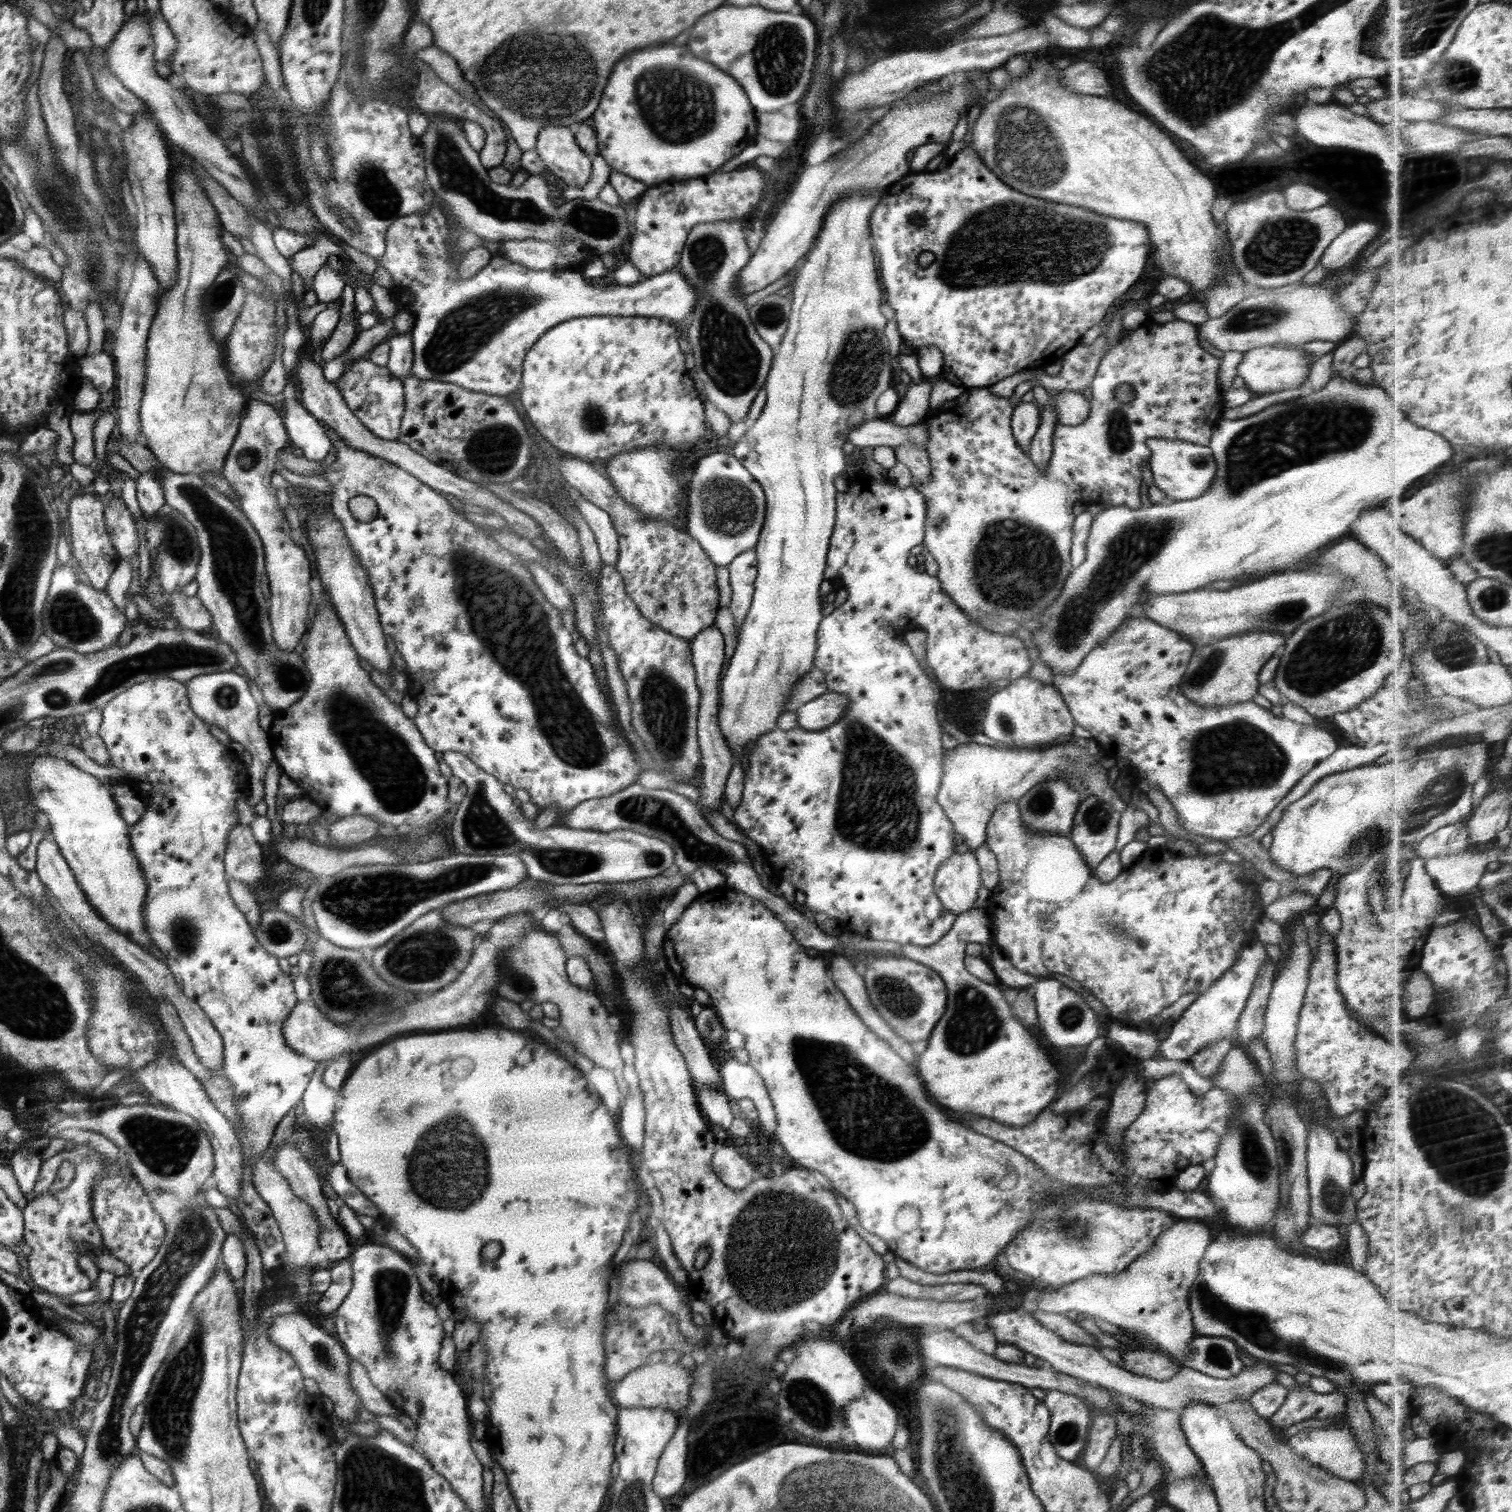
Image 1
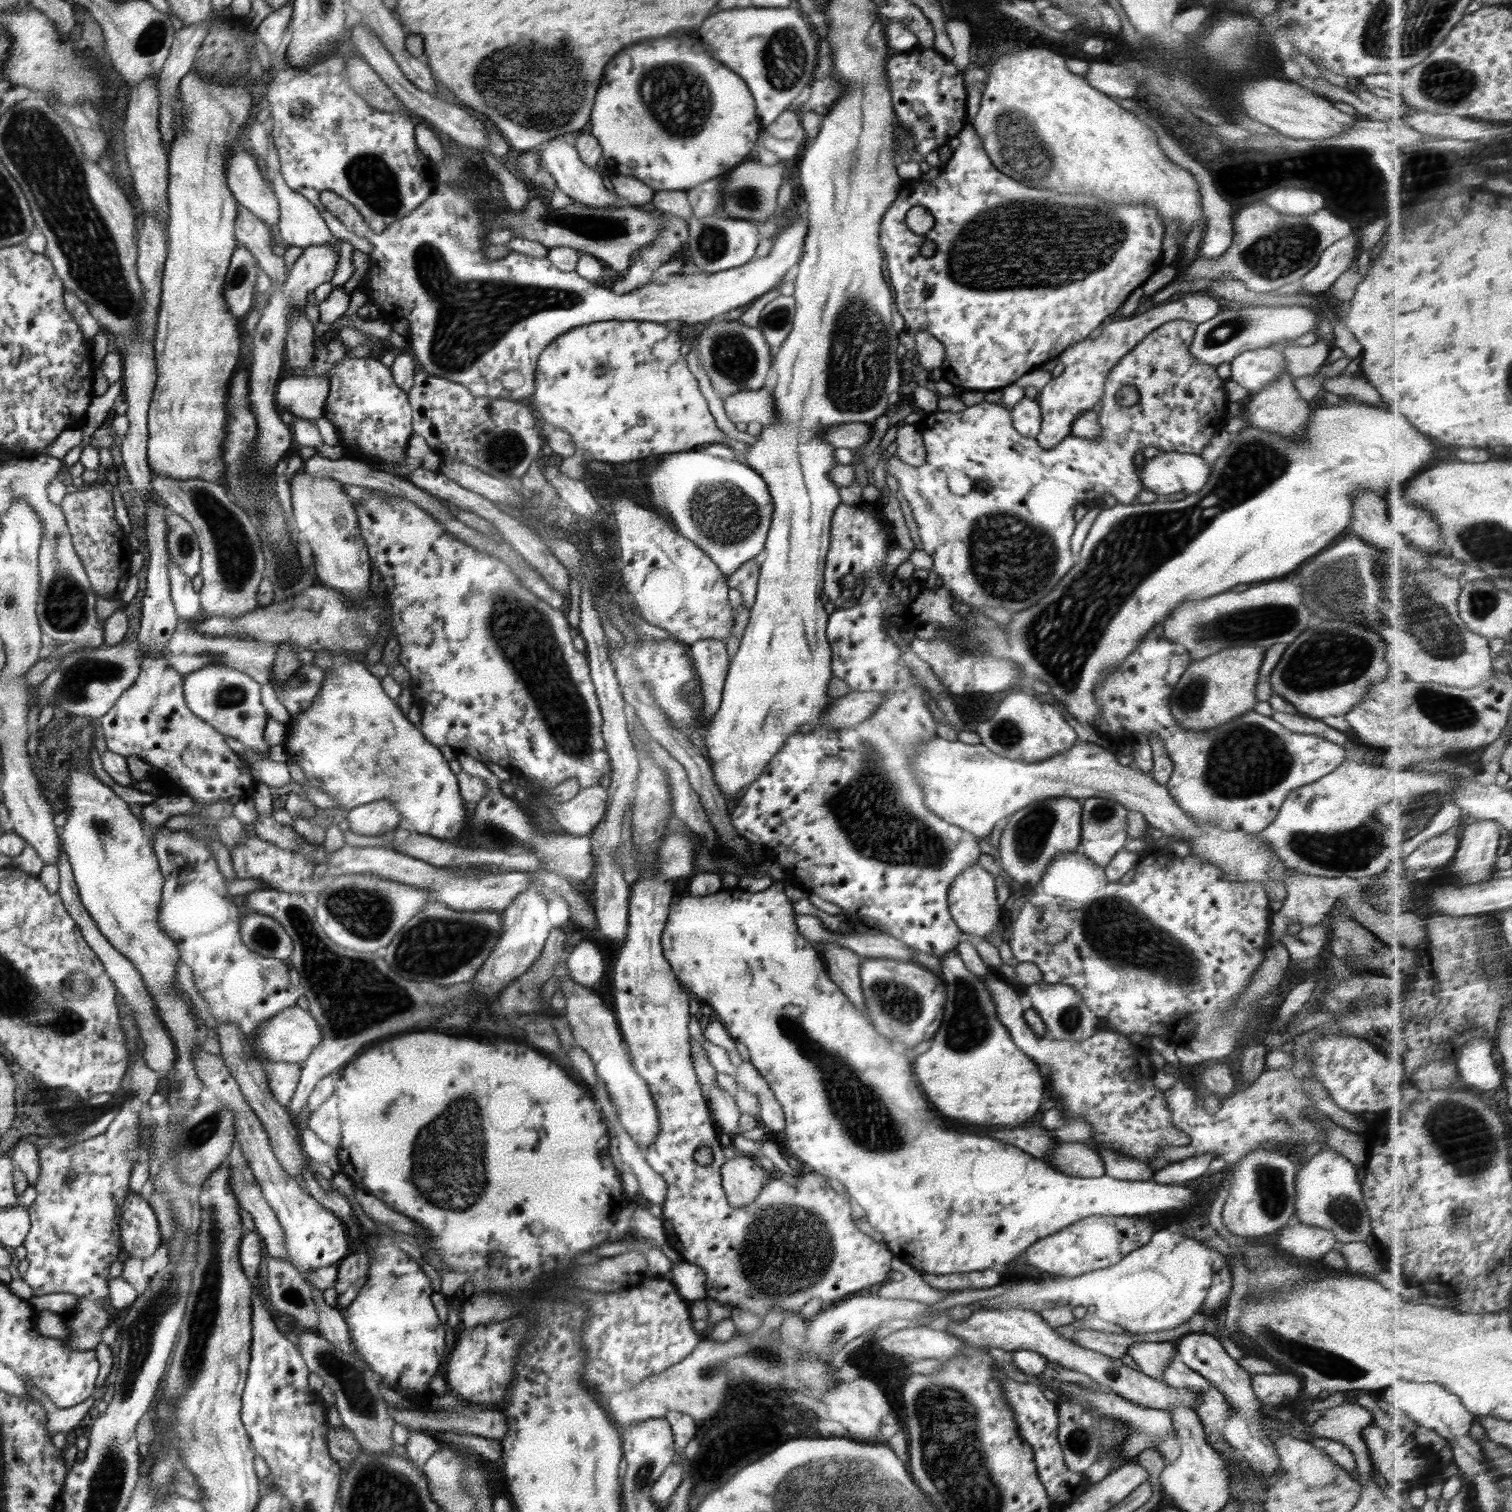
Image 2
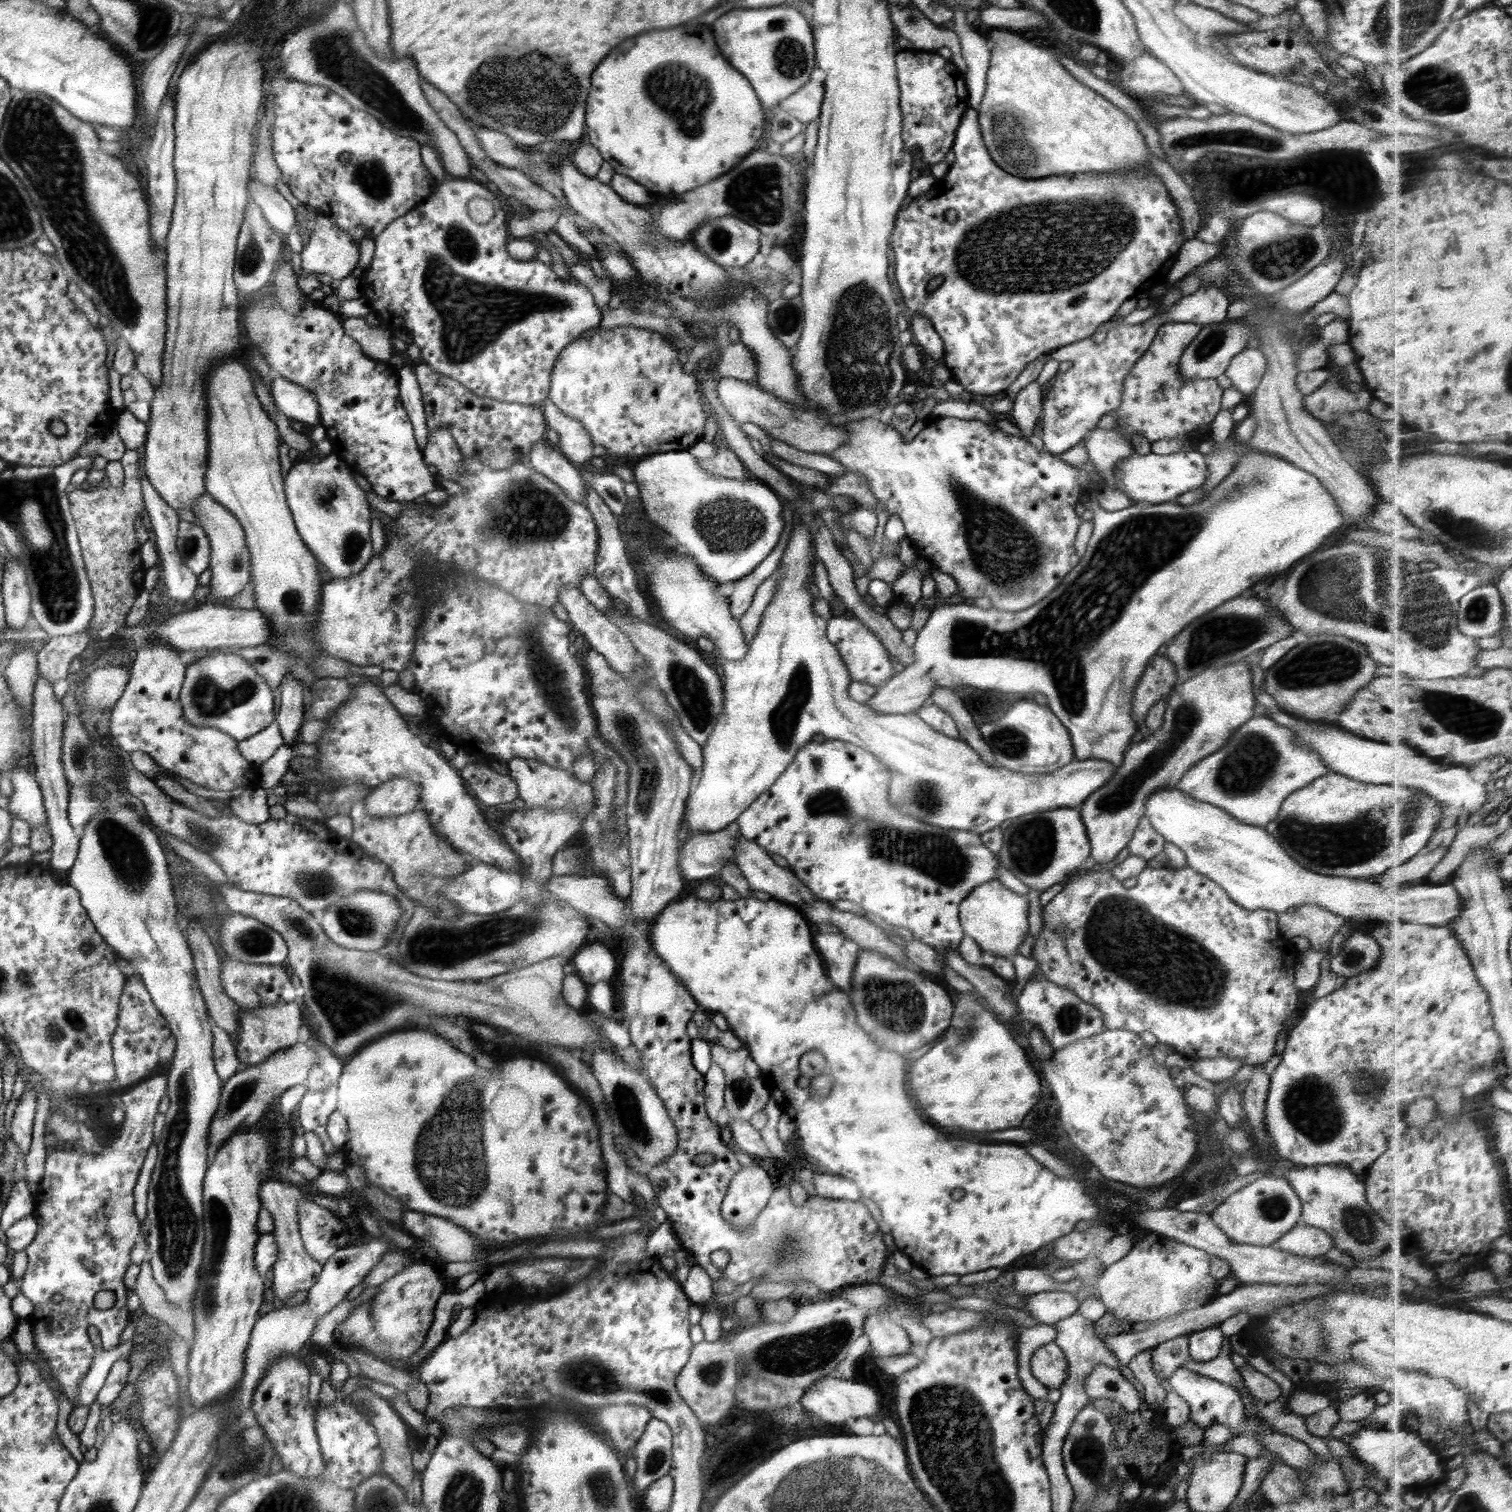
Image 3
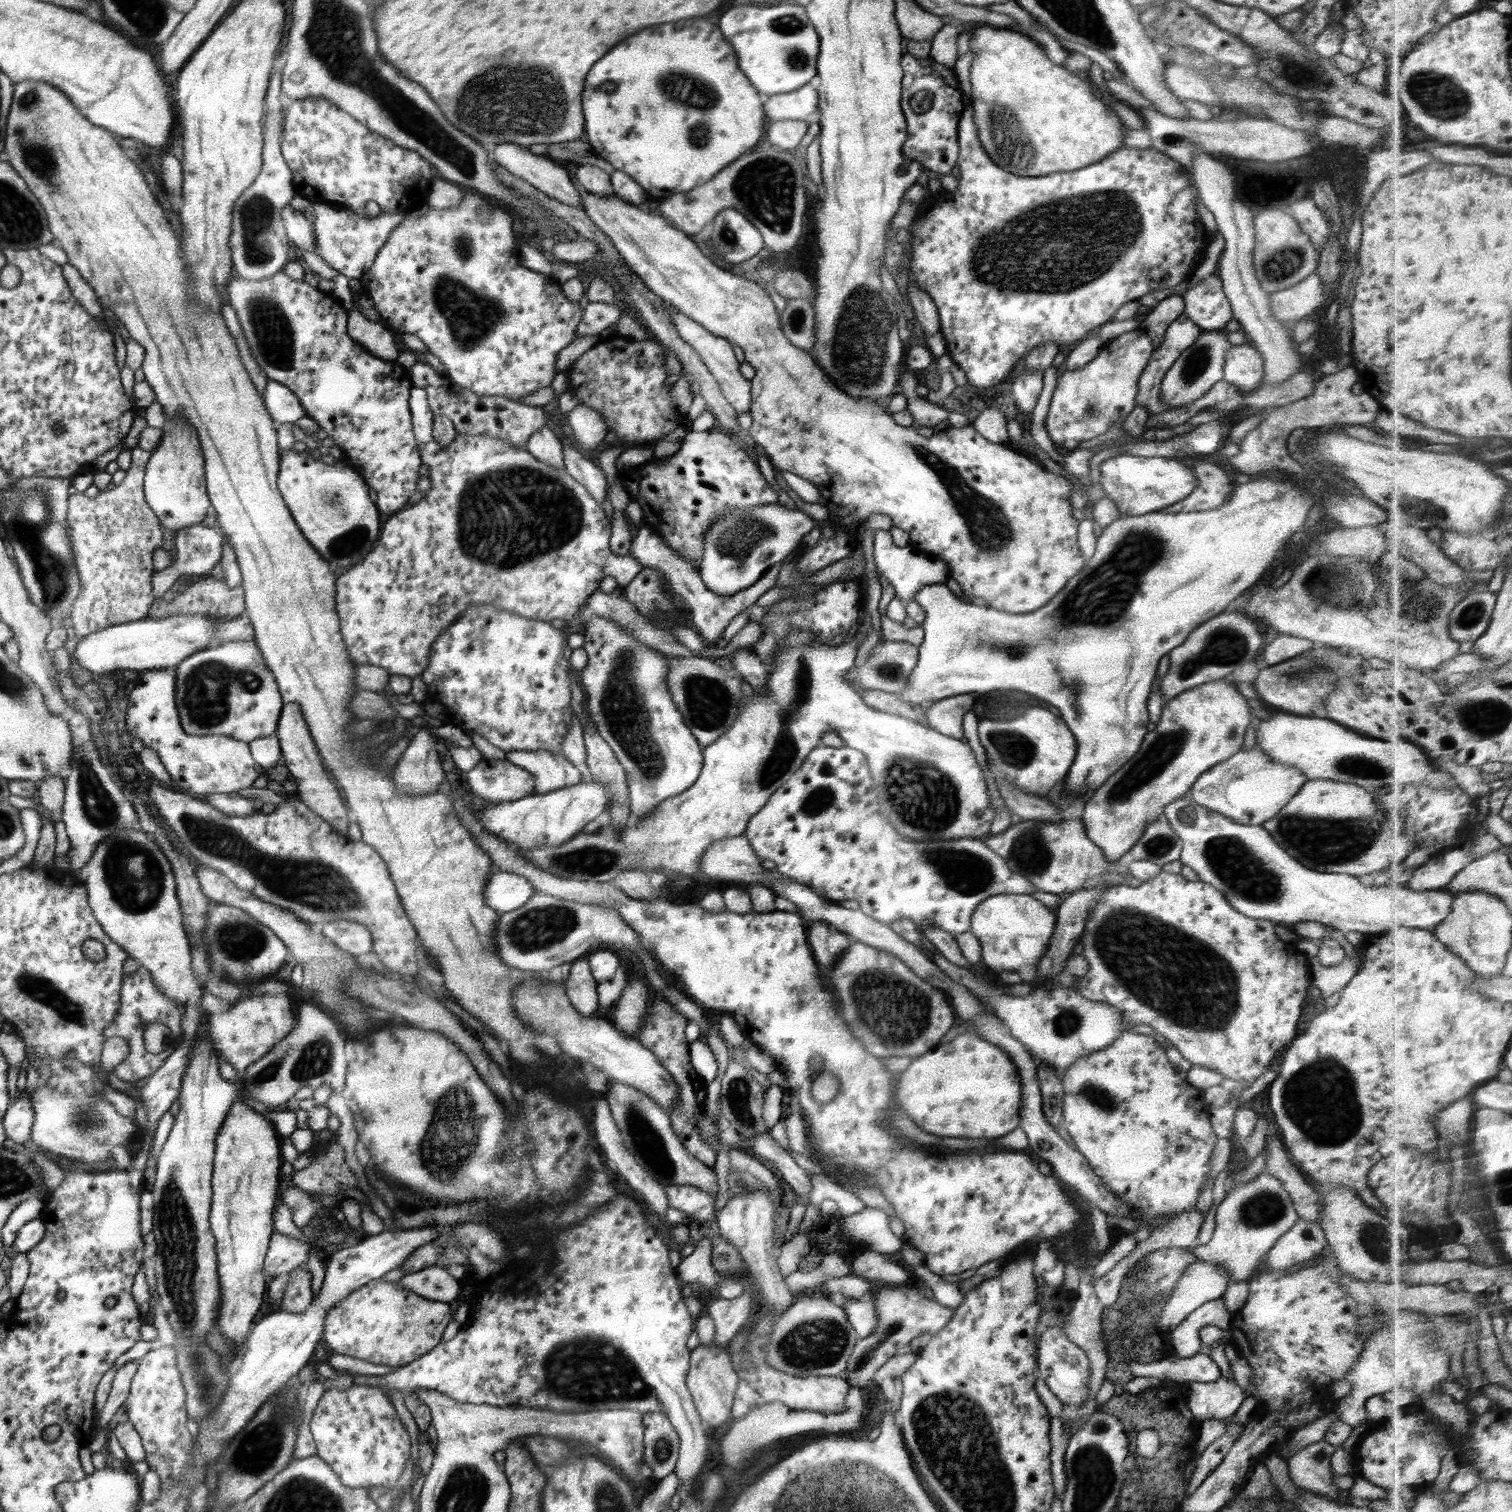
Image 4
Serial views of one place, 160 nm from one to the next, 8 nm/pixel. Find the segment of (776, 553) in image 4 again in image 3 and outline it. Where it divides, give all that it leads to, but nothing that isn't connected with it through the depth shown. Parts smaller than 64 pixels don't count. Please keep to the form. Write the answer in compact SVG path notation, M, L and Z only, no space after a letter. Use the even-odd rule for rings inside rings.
M688 449L656 453L639 458L632 465L645 513L652 523L660 525L692 562L699 564L712 580L721 584L734 583L754 570L771 552L786 522L782 518L783 500L758 478L726 478L704 470Z

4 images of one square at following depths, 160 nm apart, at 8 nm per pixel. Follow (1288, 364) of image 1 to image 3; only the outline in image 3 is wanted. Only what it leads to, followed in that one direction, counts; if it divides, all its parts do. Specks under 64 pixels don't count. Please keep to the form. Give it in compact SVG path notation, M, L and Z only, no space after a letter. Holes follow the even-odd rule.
M1246 348L1230 361L1225 375L1232 381L1238 392L1251 394L1267 369L1267 360L1261 350Z

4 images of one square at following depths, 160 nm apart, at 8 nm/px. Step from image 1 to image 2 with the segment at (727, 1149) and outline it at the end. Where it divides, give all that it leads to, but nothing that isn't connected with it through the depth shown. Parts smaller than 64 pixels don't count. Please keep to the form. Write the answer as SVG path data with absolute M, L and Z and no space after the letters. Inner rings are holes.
M747 1157L726 1160L720 1169L721 1186L730 1206L747 1206L768 1191L771 1179L767 1172Z

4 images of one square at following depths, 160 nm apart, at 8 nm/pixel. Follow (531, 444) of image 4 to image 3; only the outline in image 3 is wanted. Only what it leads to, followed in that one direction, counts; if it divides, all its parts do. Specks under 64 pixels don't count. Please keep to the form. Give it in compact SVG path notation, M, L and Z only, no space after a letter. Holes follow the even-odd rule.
M546 435L531 448L528 460L534 471L549 478L573 501L585 502L587 487L579 468L571 460L568 460L568 457L556 451L548 443Z

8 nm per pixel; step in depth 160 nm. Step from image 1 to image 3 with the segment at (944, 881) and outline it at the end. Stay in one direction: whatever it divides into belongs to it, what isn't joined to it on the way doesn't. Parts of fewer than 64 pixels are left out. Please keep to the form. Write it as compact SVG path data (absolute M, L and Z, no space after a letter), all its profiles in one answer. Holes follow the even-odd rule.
M996 879L970 891L960 902L958 918L965 934L978 943L986 958L1002 956L1013 959L1019 954L1018 948L1029 934L1028 913L1027 898Z

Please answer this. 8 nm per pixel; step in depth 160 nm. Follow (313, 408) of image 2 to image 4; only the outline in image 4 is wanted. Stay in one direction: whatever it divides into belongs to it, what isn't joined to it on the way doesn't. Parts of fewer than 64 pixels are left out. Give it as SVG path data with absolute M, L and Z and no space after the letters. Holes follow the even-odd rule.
M268 379L264 388L264 406L277 425L294 423L307 416L299 398L280 382Z

